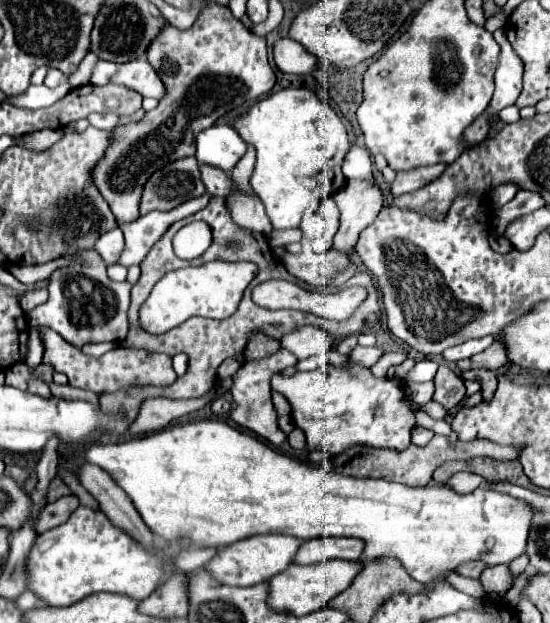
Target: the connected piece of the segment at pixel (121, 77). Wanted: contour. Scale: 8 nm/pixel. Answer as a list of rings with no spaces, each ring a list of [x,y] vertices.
[[[131,60],[127,64],[121,64],[111,82],[129,86],[141,96],[151,96],[157,100],[165,96],[165,84],[161,84],[161,78],[157,78],[155,68],[147,60]]]

